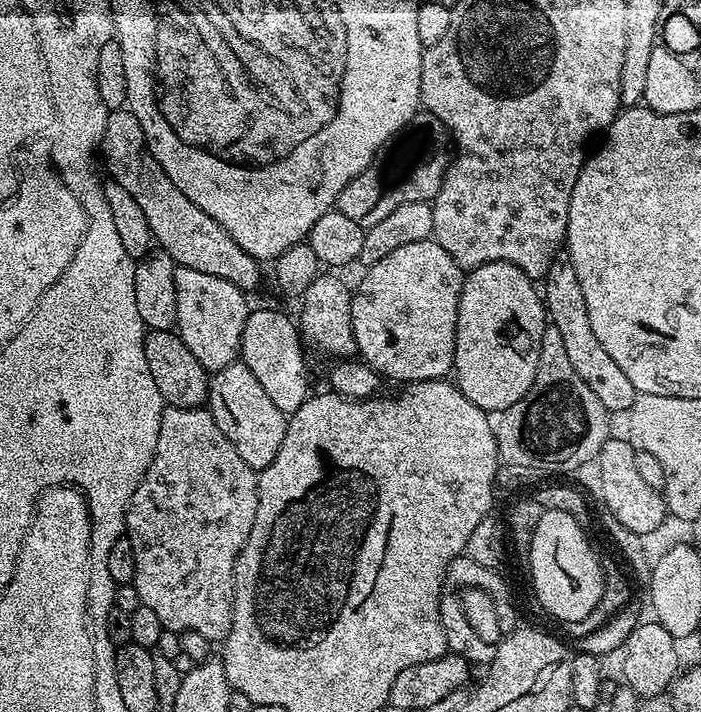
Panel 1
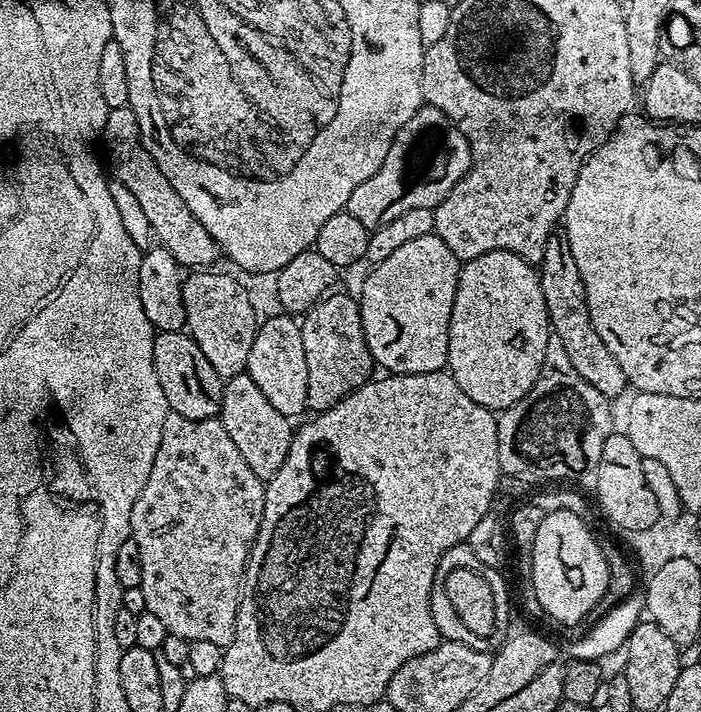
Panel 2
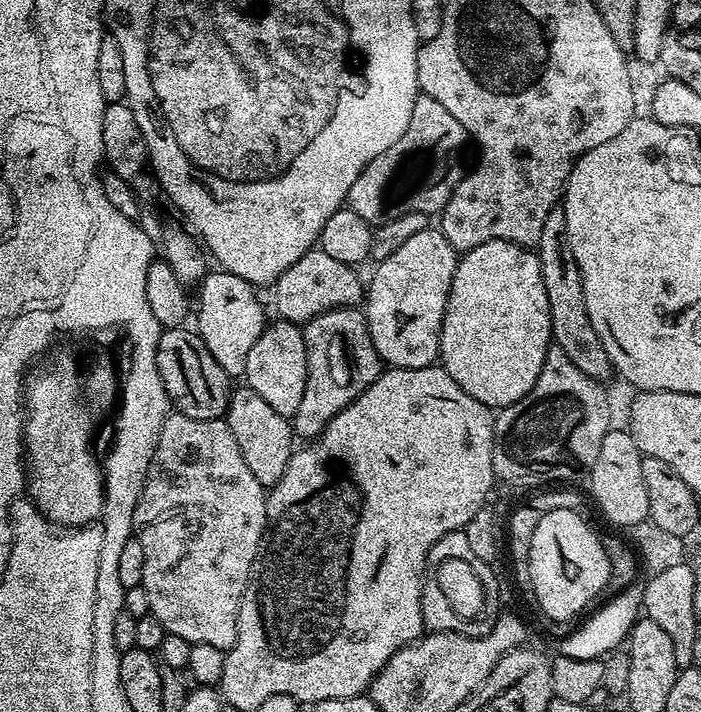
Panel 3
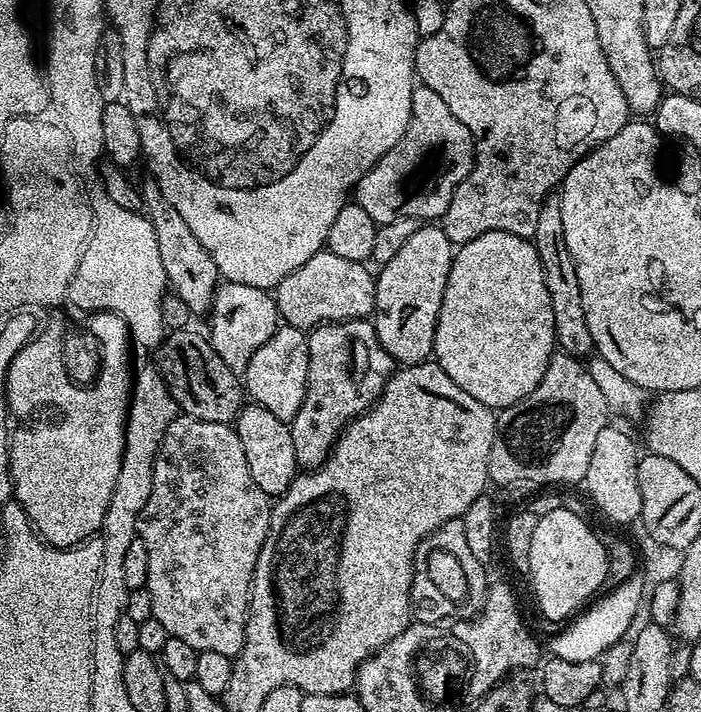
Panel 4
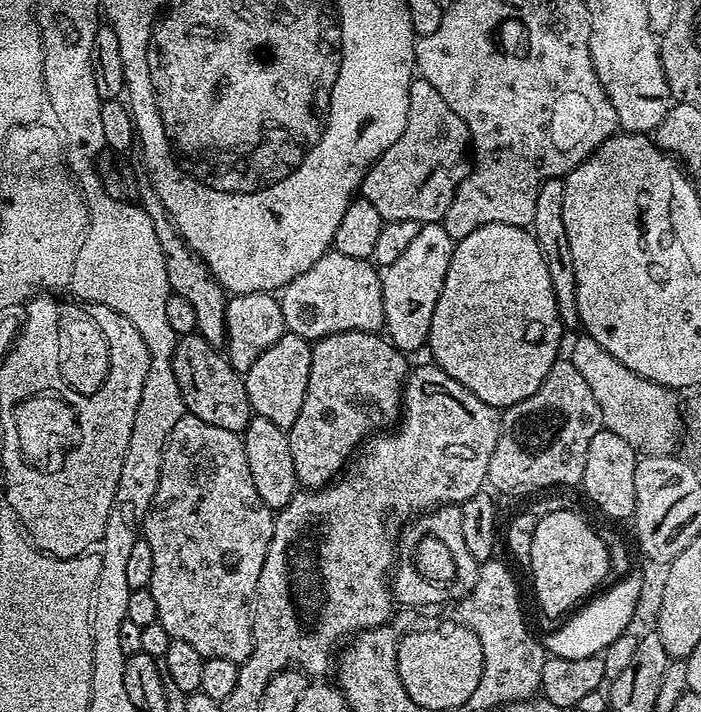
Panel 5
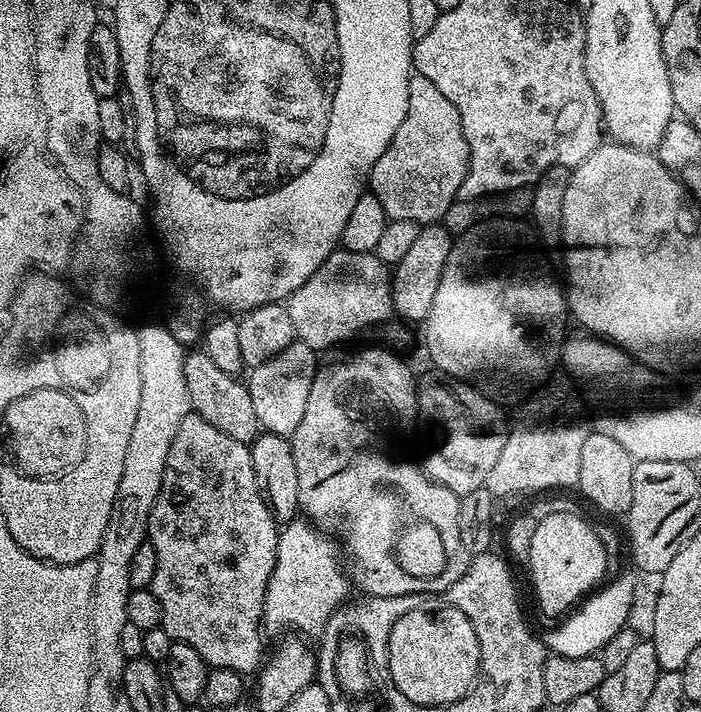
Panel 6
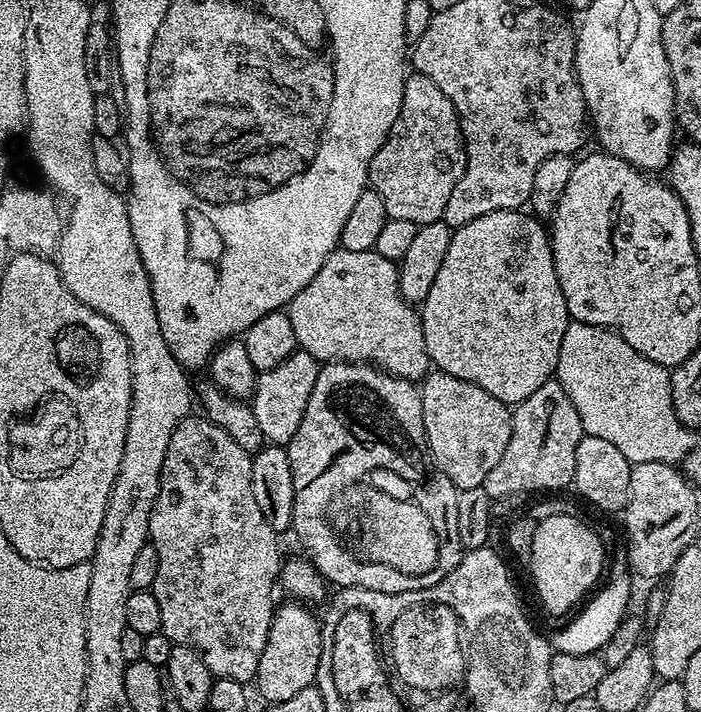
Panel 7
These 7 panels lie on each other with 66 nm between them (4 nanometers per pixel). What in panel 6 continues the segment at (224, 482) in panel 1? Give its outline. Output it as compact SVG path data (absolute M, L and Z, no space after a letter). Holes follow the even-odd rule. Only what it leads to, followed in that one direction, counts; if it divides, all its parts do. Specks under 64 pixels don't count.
M191 411L191 412L189 412L189 414L188 414L188 416L187 416L187 417L186 417L186 418L182 418L182 422L181 422L181 424L179 424L179 425L178 425L178 430L177 430L177 431L176 431L176 432L175 432L175 433L174 433L174 442L170 442L170 454L166 454L166 470L165 470L165 471L164 471L164 473L163 473L163 474L162 474L162 486L161 486L161 487L160 487L160 489L159 489L159 490L158 490L158 498L157 498L157 499L156 499L156 501L155 501L155 502L154 502L154 506L153 506L153 507L152 507L152 509L151 509L151 510L150 510L150 518L149 518L149 519L148 519L148 534L147 534L147 537L146 537L146 540L147 540L147 543L149 543L149 544L152 544L152 545L153 545L153 546L154 546L154 554L158 554L158 570L154 570L154 578L153 578L153 579L152 579L152 586L151 586L151 589L152 589L152 593L153 593L153 594L154 594L154 598L158 598L158 602L162 602L162 627L163 627L163 628L164 628L164 629L165 629L165 630L166 630L166 634L170 634L170 638L171 638L171 639L172 639L172 641L173 641L173 642L179 642L179 643L182 643L182 644L189 644L189 645L190 645L190 646L194 646L194 650L198 650L198 654L202 654L202 658L203 658L203 659L204 659L204 661L205 661L205 662L206 662L206 663L208 663L208 667L209 667L209 669L214 669L214 668L221 668L221 669L222 669L222 670L234 670L234 671L235 671L235 672L239 672L239 673L241 673L241 674L249 674L249 673L248 673L248 672L252 672L252 671L253 671L253 672L252 672L252 673L255 673L255 672L256 672L256 671L257 671L257 669L259 669L259 668L260 668L260 667L261 667L261 664L262 664L262 655L261 655L261 656L260 656L260 651L262 651L262 650L263 650L263 648L264 648L264 644L263 644L263 642L262 642L262 641L260 641L260 636L261 636L261 637L262 637L262 621L263 621L263 618L264 618L264 599L265 599L265 598L266 598L266 586L267 586L267 585L268 585L268 583L269 583L269 582L270 582L270 574L271 574L271 573L272 573L272 571L273 571L273 570L274 570L274 558L275 558L275 557L276 557L276 547L277 547L277 546L278 546L278 525L277 525L277 523L276 523L276 520L275 520L275 519L274 519L274 517L273 517L273 516L272 516L272 515L271 515L271 514L270 514L270 510L269 510L269 509L268 509L268 507L267 507L267 506L266 506L266 502L262 502L262 494L258 494L258 482L254 482L254 462L253 462L253 461L252 461L252 449L251 449L251 447L249 447L249 445L247 445L247 444L243 444L243 443L242 443L242 442L234 442L234 438L230 438L230 437L229 437L229 436L228 436L228 435L227 435L227 434L222 434L222 430L217 430L217 429L216 429L216 427L215 427L215 426L210 426L210 422L206 422L206 418L202 418L202 417L201 417L201 416L199 416L199 415L198 415L198 413L197 413L197 412L194 412L194 411Z

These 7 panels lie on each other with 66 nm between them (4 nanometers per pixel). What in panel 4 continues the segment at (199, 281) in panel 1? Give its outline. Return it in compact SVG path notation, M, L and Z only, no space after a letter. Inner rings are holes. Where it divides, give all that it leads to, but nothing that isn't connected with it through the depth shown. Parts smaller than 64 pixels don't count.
M224 282L217 287L207 320L206 335L214 346L214 354L238 374L243 374L246 366L250 366L250 358L254 358L258 346L262 346L282 323L275 295L258 286L242 286L242 282Z

